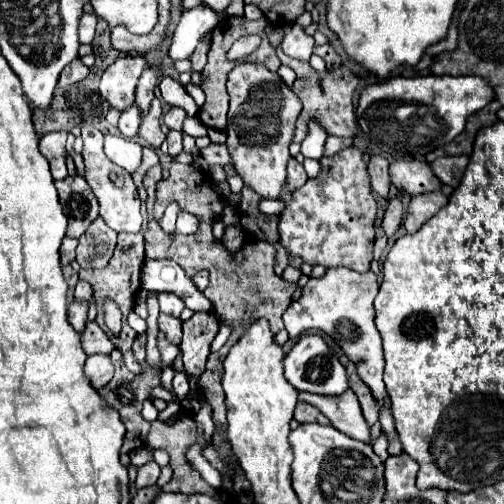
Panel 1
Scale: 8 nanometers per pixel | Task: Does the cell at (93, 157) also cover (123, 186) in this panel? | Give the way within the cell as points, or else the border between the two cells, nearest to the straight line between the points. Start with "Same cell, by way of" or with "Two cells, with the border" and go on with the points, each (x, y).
Same cell, by way of (122, 174)

